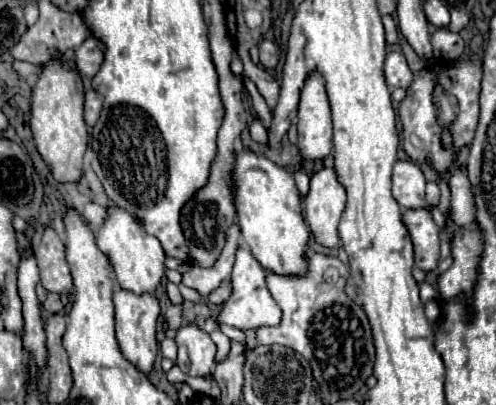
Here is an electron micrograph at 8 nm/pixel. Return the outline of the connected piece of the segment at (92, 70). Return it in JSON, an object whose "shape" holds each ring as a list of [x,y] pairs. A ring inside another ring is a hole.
{"shape":[[[90,35],[76,51],[76,57],[74,57],[76,69],[88,77],[94,77],[104,63],[104,53],[106,53],[104,43]]]}

